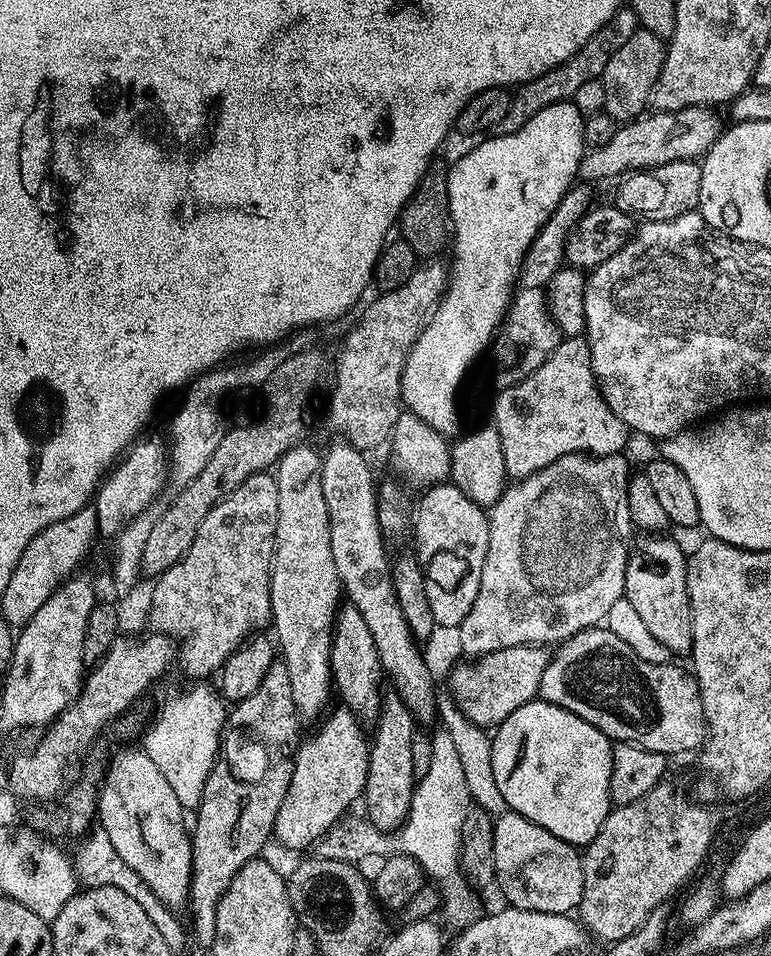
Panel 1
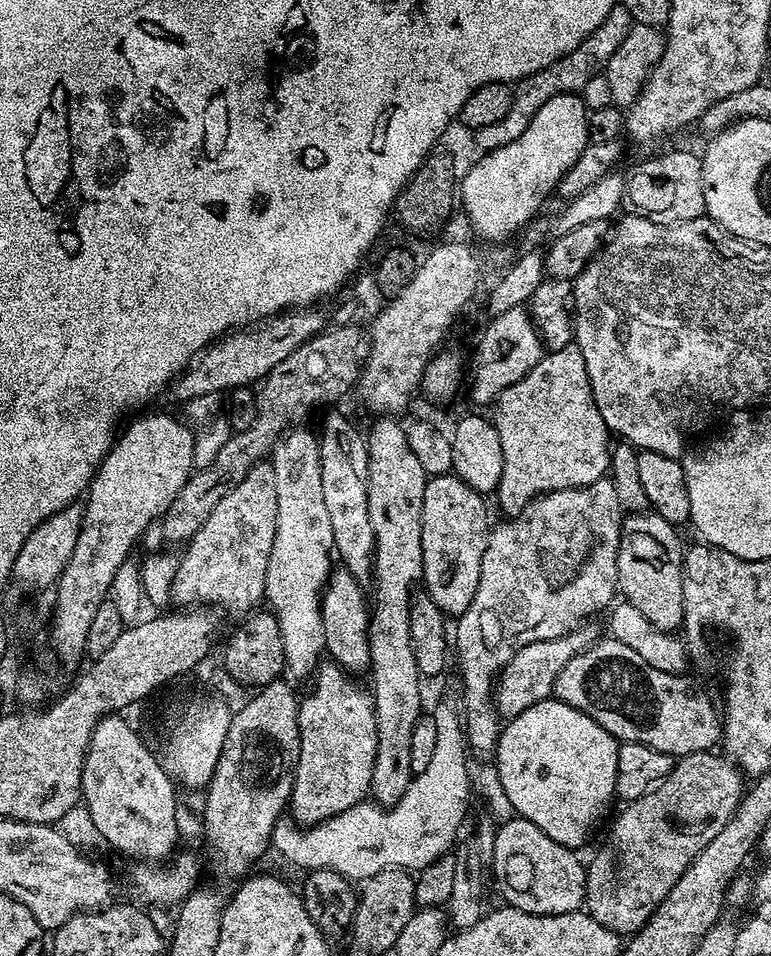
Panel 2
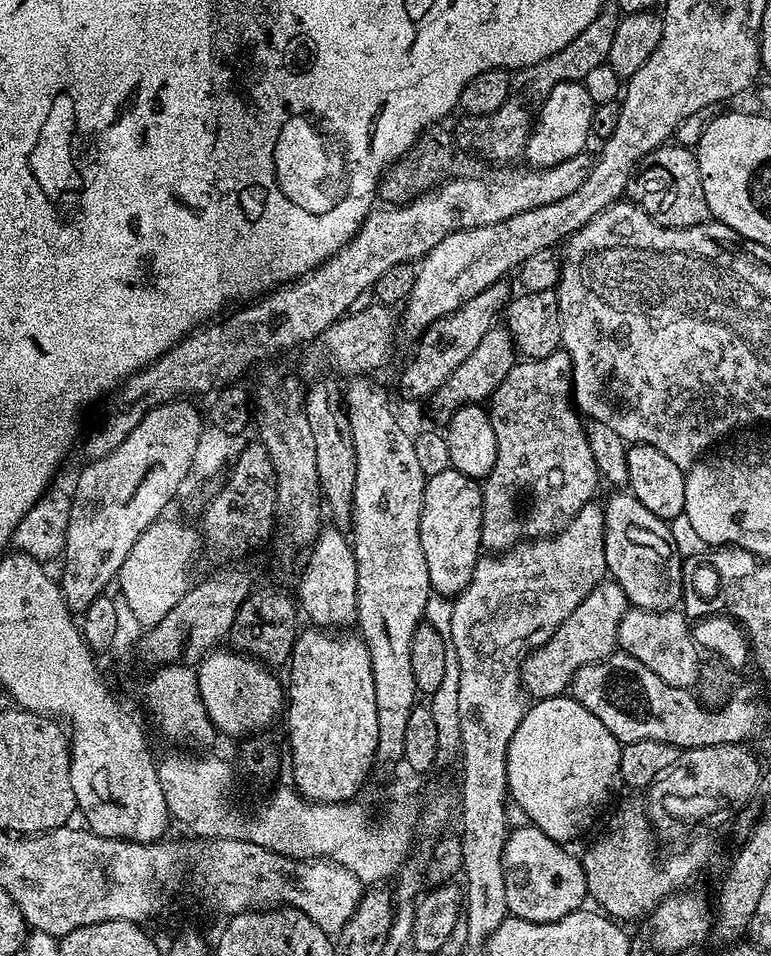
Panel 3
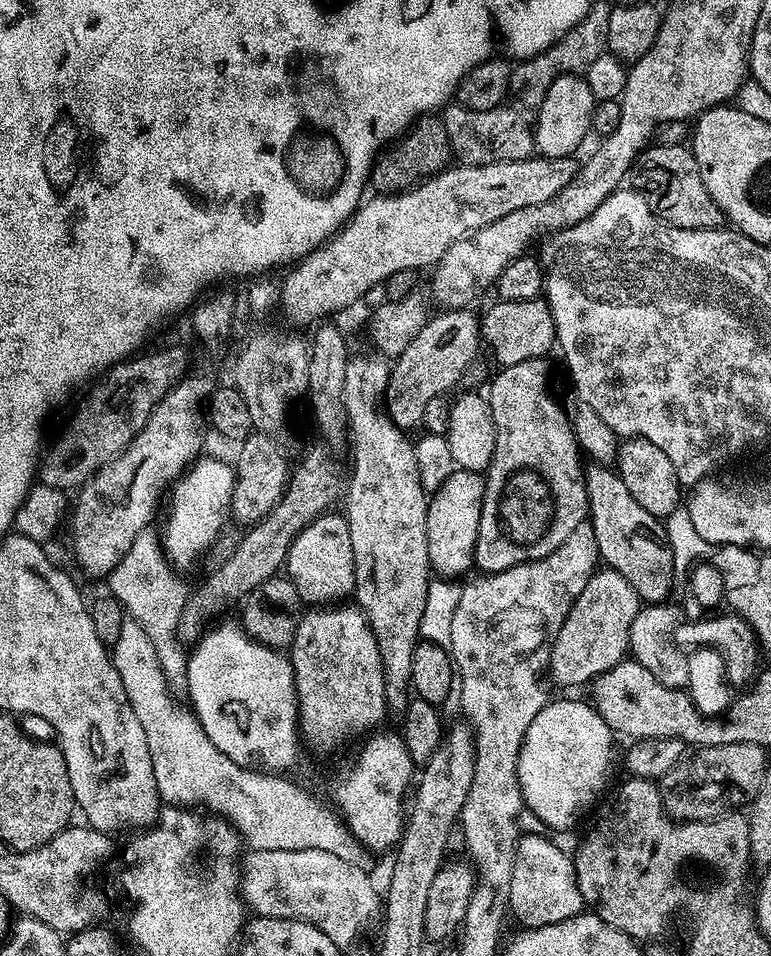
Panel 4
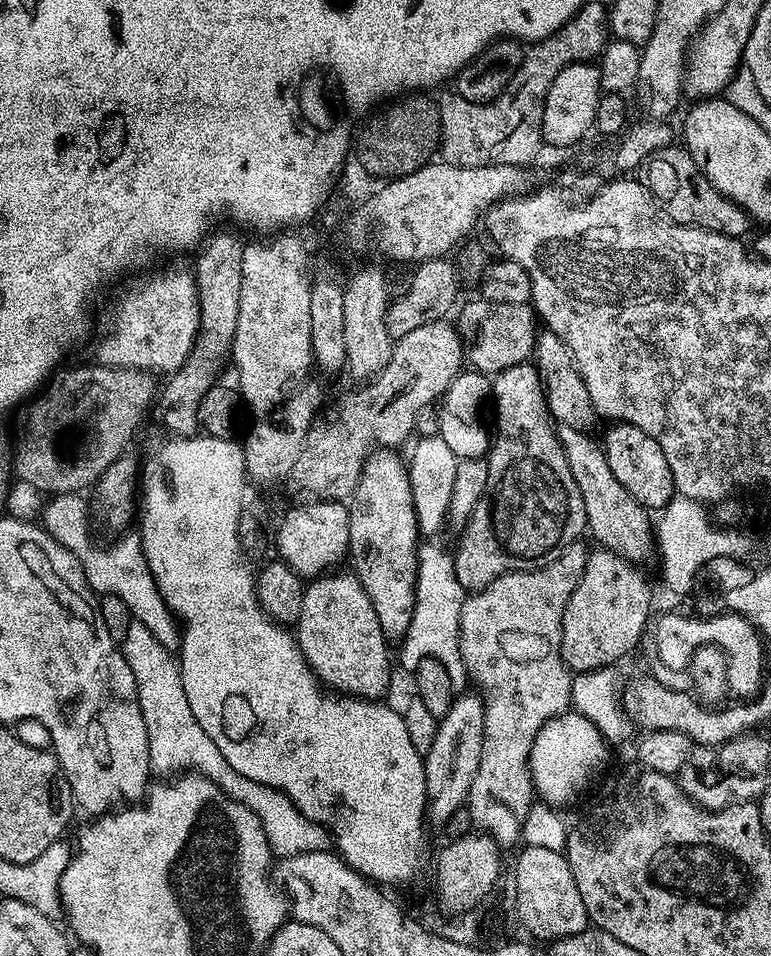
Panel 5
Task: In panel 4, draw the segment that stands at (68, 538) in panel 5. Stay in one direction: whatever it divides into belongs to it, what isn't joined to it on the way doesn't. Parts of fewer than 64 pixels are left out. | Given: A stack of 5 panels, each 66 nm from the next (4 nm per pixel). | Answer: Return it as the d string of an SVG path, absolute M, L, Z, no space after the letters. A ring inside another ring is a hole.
M146 527L134 538L130 550L108 574L107 589L123 605L129 619L138 622L149 635L169 688L174 692L182 692L188 685L188 655L183 641L177 636L177 626L189 598L190 588L177 577L179 575L168 563L161 537L153 530L153 527Z

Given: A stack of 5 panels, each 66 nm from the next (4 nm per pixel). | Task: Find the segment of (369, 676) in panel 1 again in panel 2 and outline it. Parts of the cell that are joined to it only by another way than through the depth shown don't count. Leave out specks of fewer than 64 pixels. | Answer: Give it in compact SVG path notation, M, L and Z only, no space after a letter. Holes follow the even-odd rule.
M342 566L337 567L328 578L328 585L320 595L320 614L322 616L322 634L324 646L329 656L341 668L353 674L367 673L372 659L368 645L368 621L370 604L364 601L361 581L356 580Z

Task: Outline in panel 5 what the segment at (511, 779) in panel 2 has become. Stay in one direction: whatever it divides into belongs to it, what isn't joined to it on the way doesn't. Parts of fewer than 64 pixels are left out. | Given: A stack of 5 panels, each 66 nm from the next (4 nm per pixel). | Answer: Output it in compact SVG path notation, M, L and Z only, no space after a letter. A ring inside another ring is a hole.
M569 710L538 730L534 746L530 750L528 765L532 775L532 787L535 795L545 804L561 806L572 804L580 796L580 791L592 780L592 775L608 760L609 741L581 712Z

